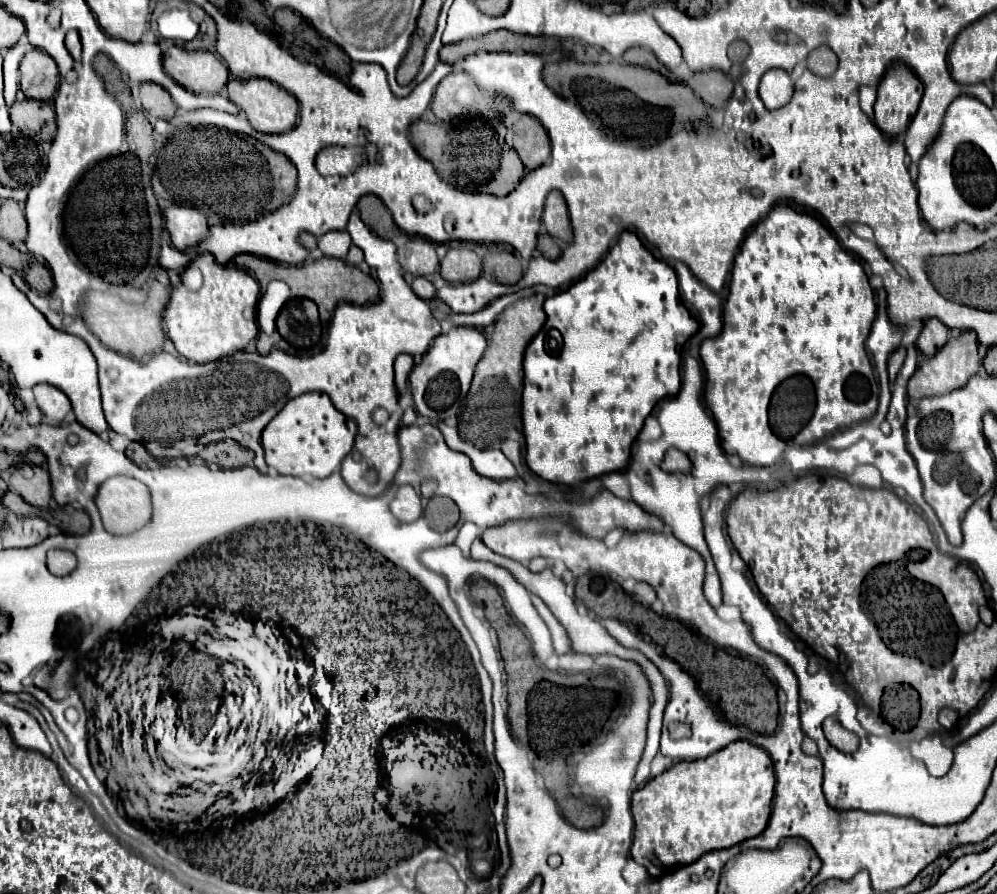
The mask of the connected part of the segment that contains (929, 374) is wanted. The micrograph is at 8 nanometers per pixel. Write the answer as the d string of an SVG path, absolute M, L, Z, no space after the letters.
M963 330L957 336L949 338L947 344L931 358L925 358L925 362L917 368L913 378L909 380L907 394L909 400L919 400L921 396L931 396L931 394L941 394L941 392L951 392L953 388L961 388L967 384L967 380L979 372L981 366L981 356L979 356L979 342L977 334L973 330Z

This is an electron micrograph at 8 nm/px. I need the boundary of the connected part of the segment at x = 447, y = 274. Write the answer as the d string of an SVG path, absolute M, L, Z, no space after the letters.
M449 248L439 272L447 282L473 282L481 276L481 258L469 248Z

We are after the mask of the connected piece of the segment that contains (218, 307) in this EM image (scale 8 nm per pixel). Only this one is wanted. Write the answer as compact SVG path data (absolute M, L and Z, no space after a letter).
M209 252L199 254L181 272L181 284L173 286L163 312L163 330L183 358L197 364L221 360L245 350L259 334L255 322L259 292L259 282L247 270L235 264L217 264Z

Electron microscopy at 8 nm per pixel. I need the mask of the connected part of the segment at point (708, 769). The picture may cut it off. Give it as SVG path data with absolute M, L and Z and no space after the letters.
M735 740L719 752L693 762L677 762L663 774L655 776L643 788L633 792L631 812L635 818L635 834L631 846L631 858L645 866L650 878L662 876L662 869L653 861L657 859L663 868L691 864L699 856L711 850L729 848L741 840L761 834L769 822L771 802L775 792L775 770L771 756L747 740Z

